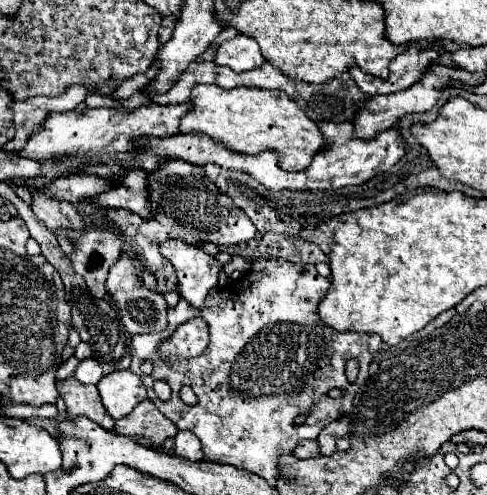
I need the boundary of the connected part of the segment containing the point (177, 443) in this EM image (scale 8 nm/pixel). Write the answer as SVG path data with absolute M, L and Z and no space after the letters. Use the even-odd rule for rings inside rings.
M178 432L174 438L174 454L188 460L202 460L202 446L192 432Z

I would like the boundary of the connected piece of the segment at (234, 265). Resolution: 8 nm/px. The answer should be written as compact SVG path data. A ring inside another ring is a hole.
M232 256L232 260L223 267L224 272L231 276L234 270L240 270L240 272L248 272L250 270L250 262L246 260L246 258L242 258L242 256Z

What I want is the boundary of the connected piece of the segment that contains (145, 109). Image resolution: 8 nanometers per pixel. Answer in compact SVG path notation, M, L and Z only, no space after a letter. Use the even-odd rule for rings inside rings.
M146 104L136 110L128 108L80 108L68 112L50 112L48 118L42 122L42 128L32 132L26 146L22 150L6 152L22 158L32 158L38 162L56 160L66 154L82 152L82 154L111 155L122 154L132 149L130 138L134 136L174 136L178 134L180 116L190 110L190 104L174 104L174 106L158 106Z

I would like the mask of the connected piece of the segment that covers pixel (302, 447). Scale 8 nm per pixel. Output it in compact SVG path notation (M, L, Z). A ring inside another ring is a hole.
M304 440L304 442L300 442L298 446L296 446L296 450L294 450L294 456L296 458L318 458L320 456L320 452L318 452L318 442L316 440Z

